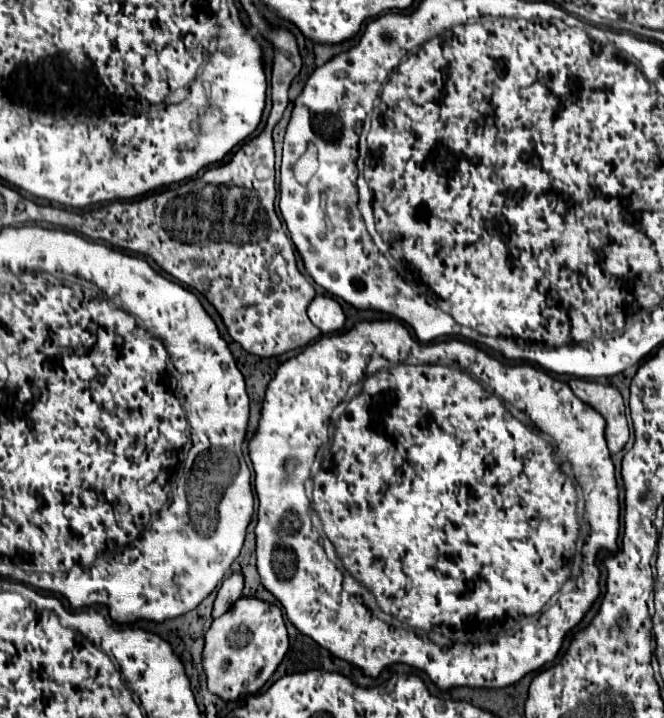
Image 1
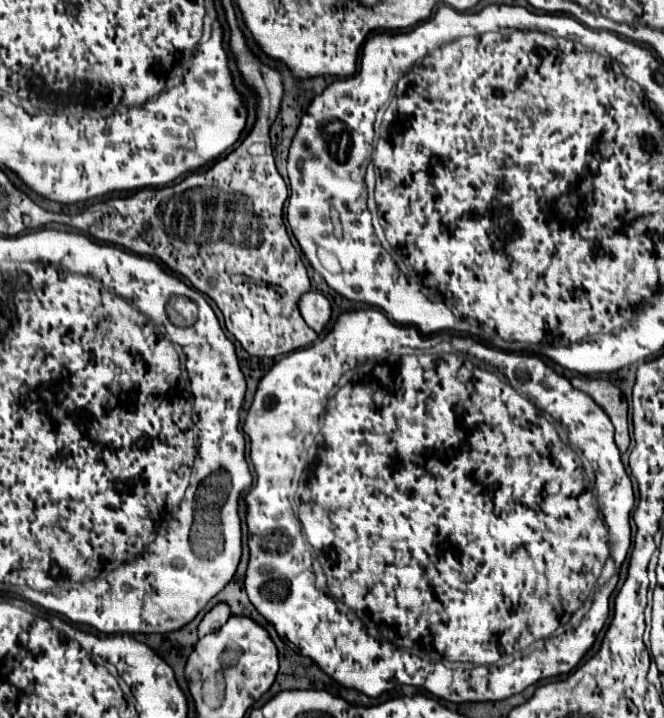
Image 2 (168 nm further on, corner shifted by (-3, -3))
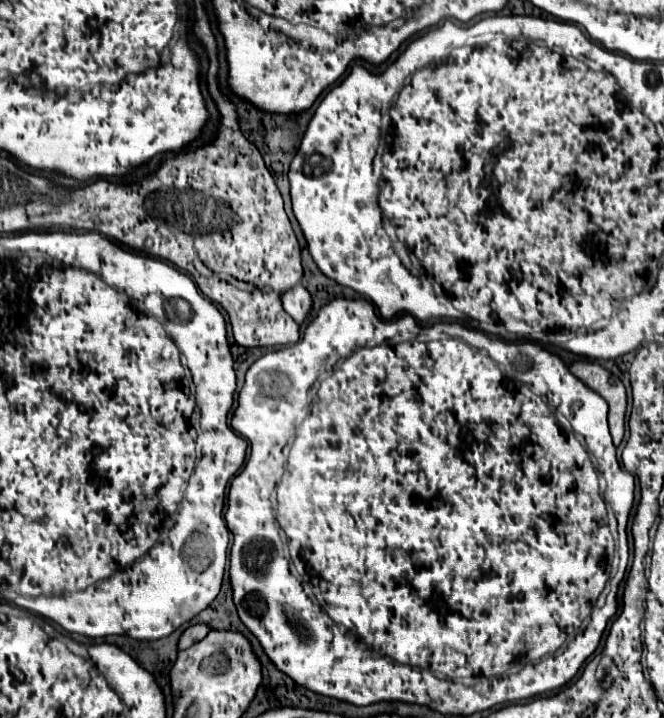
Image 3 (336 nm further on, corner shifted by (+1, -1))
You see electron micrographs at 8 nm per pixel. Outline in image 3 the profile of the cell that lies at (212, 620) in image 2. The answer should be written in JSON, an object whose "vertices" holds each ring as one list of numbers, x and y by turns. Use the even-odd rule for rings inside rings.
{"vertices":[[197,623,197,625,189,625,185,631,183,631,183,635,181,635,181,639,179,639,179,649,187,649,187,647,191,647,191,645,195,645,197,641,201,641,207,633,211,631,211,627,209,627,209,623]]}

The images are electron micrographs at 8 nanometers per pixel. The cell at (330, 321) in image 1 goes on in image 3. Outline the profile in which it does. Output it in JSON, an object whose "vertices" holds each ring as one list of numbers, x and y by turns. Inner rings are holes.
{"vertices":[[295,285,293,289,285,291,285,293,281,295,281,301,283,301,283,309,285,309,297,323,303,323,305,319,311,317,313,299,311,299,311,293,309,293,303,285]]}

